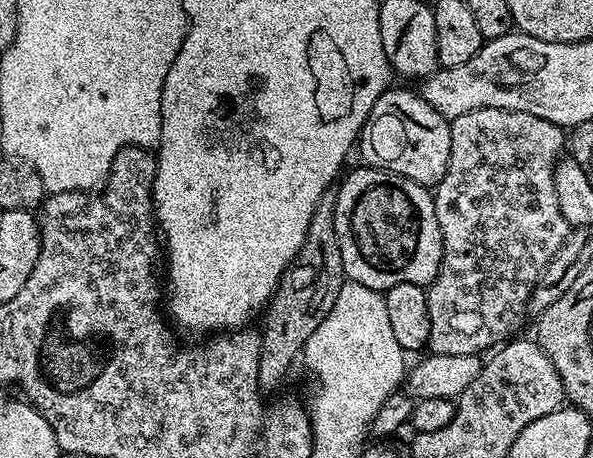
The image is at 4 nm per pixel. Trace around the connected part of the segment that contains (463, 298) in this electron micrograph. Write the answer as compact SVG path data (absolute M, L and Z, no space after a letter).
M482 107L473 113L459 115L450 120L451 152L449 153L449 169L445 177L433 189L435 212L439 228L443 234L443 256L435 280L426 288L429 301L429 341L427 347L430 354L473 354L479 355L490 349L494 343L507 339L515 331L515 326L525 316L525 306L531 300L531 291L539 282L539 274L567 240L569 228L565 217L561 217L561 205L557 205L557 189L555 188L555 164L559 162L565 151L565 131L556 123L545 121L541 117L533 117L533 113L524 111L506 111Z

